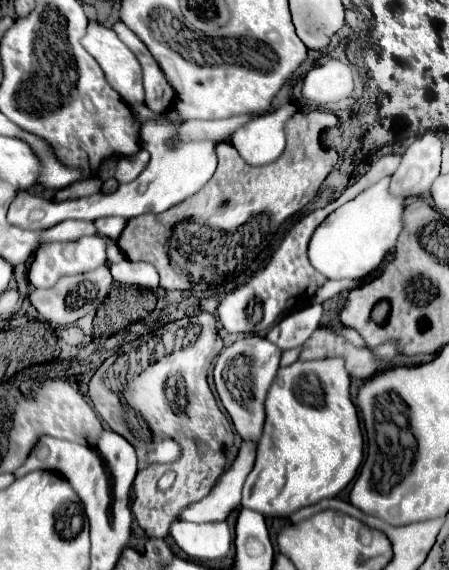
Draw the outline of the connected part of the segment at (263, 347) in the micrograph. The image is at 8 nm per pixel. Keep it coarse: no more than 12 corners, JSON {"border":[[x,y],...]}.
{"border":[[260,334],[220,352],[214,384],[242,440],[258,444],[282,350]]}

